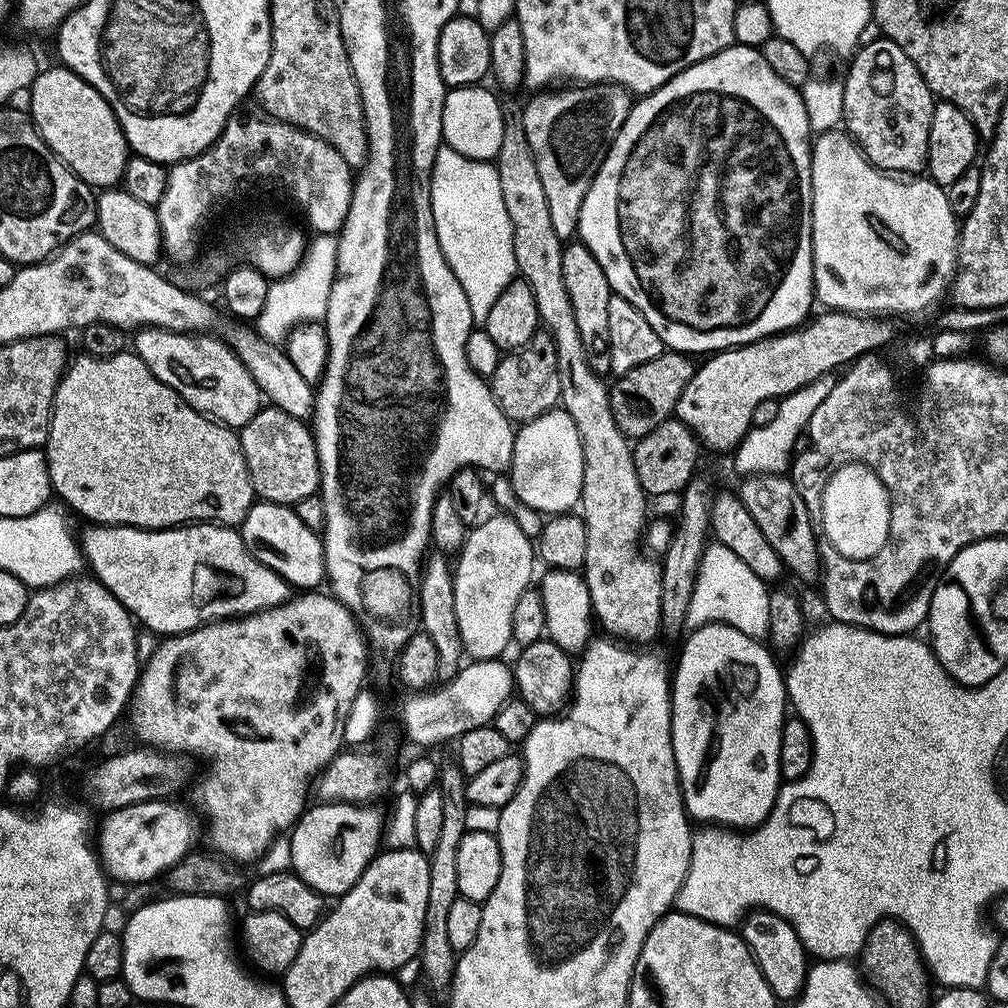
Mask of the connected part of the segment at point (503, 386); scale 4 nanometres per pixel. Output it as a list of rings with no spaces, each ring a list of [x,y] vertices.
[[[544,330],[537,331],[529,344],[501,355],[498,366],[492,371],[490,387],[494,402],[509,422],[526,424],[542,414],[553,411],[560,403],[560,387],[558,360],[551,335]]]

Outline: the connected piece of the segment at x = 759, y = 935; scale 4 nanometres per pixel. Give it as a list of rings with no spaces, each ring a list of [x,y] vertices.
[[[753,910],[744,917],[738,932],[759,962],[762,974],[777,1001],[796,999],[804,988],[804,979],[808,976],[810,956],[804,951],[804,944],[798,938],[794,926],[790,926],[790,922],[786,922],[776,912]]]

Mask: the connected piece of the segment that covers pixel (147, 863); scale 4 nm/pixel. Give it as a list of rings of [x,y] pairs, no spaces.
[[[168,798],[147,800],[119,808],[103,817],[104,821],[98,824],[94,844],[104,871],[111,879],[121,880],[129,886],[144,884],[155,876],[163,877],[168,869],[193,851],[196,824],[182,805],[171,803],[174,802]]]

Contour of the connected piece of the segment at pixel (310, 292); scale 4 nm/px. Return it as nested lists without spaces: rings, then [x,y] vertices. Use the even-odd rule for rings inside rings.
[[[320,234],[315,237],[316,241],[309,243],[304,249],[304,255],[299,264],[286,276],[273,279],[268,286],[266,304],[260,316],[254,321],[255,331],[261,340],[265,342],[284,342],[288,339],[289,332],[301,322],[323,321],[328,309],[328,299],[332,284],[336,281],[336,242],[337,237],[332,234]]]

